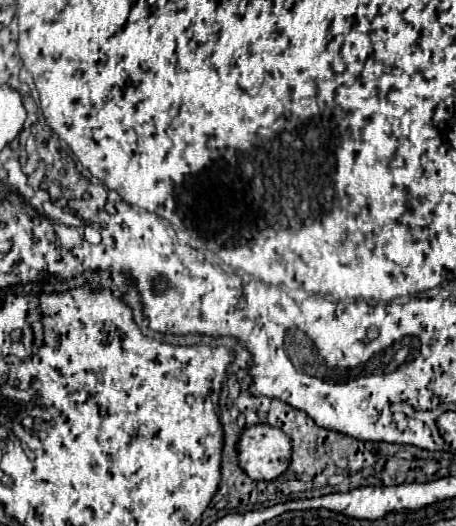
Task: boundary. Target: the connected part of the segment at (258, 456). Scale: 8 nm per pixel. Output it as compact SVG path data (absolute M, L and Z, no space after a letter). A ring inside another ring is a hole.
M271 425L247 427L237 441L239 467L251 479L277 479L291 461L289 437Z

